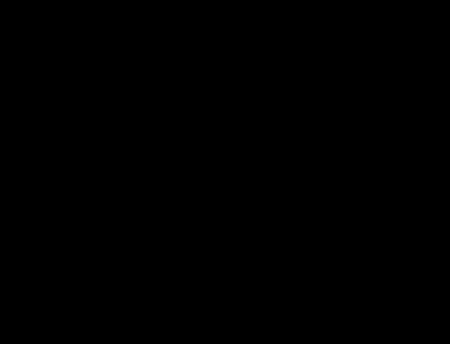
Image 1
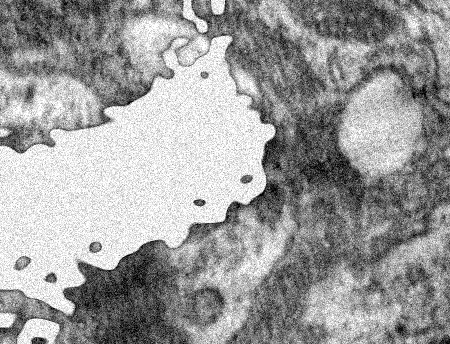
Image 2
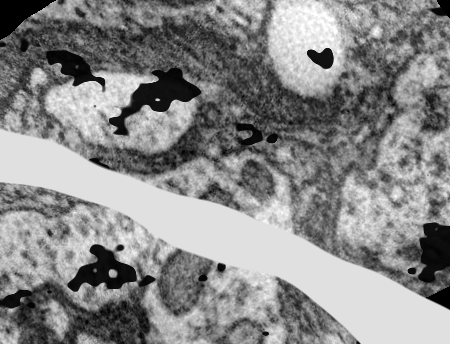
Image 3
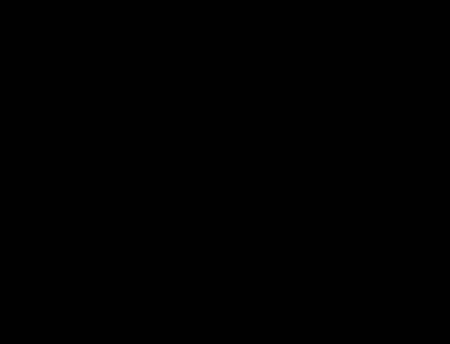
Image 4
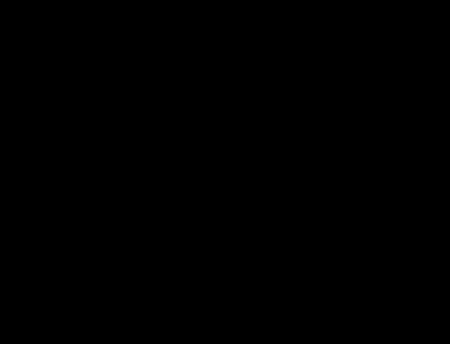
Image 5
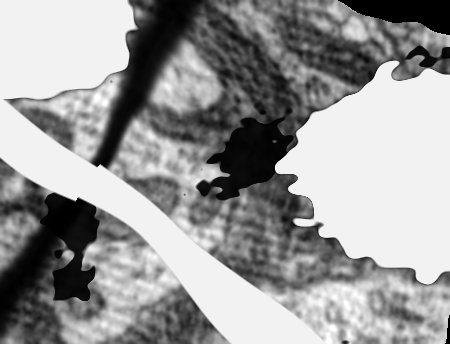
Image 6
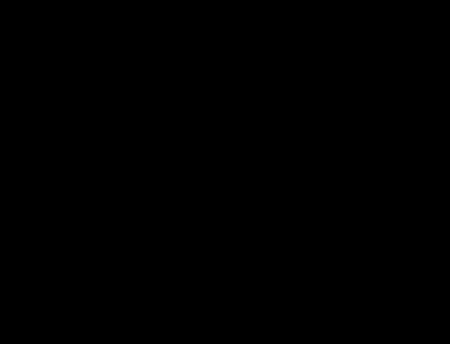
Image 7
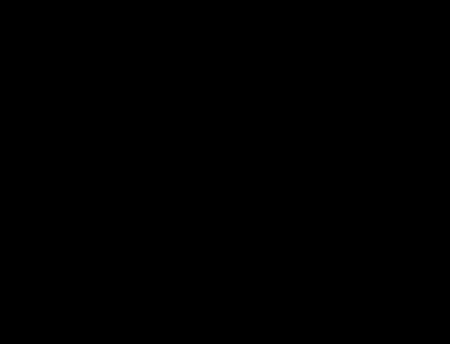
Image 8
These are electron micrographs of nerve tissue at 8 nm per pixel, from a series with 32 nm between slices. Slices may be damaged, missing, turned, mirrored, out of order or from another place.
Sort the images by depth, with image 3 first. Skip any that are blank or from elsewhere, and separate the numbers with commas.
3, 2, 6

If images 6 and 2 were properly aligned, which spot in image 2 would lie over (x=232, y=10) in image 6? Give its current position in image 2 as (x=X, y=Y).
(x=259, y=9)

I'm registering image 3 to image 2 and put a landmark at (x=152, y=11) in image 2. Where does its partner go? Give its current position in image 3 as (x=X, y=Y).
(x=51, y=78)

